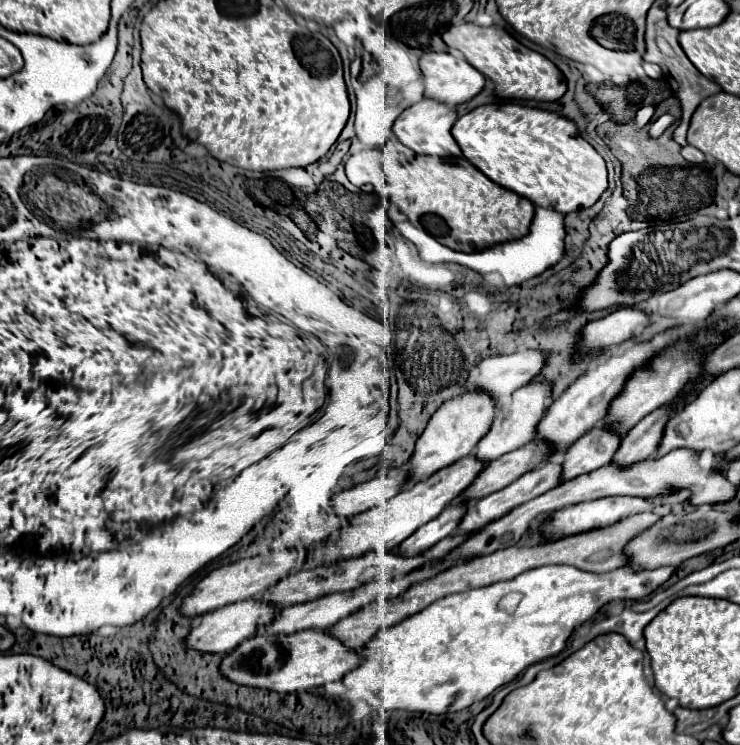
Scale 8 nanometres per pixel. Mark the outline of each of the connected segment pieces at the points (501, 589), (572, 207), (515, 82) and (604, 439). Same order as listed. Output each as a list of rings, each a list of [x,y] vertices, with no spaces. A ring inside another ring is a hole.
[[[544,565],[532,571],[524,571],[516,579],[504,583],[494,583],[488,587],[442,597],[420,613],[410,615],[392,627],[380,629],[374,639],[370,639],[370,643],[362,647],[362,663],[340,679],[340,683],[344,685],[342,697],[350,703],[366,701],[372,709],[380,711],[404,709],[434,715],[462,711],[472,703],[486,699],[494,689],[510,683],[526,667],[558,655],[566,647],[566,639],[572,635],[572,631],[588,621],[602,605],[618,599],[638,601],[650,595],[672,573],[672,567],[660,567],[642,573],[634,573],[626,567],[608,573],[588,573],[572,565]],[[510,591],[522,593],[522,599],[512,615],[500,607],[496,609],[498,601]]]
[[[490,103],[462,115],[452,135],[464,157],[488,179],[544,209],[558,207],[566,215],[592,207],[608,187],[606,161],[562,115],[516,103]]]
[[[458,23],[458,25],[452,25],[442,35],[442,39],[448,47],[460,49],[472,67],[476,67],[484,77],[492,79],[496,85],[496,95],[502,99],[542,101],[542,89],[546,87],[546,101],[556,101],[568,89],[562,71],[550,59],[528,49],[502,27],[480,27],[474,23]],[[542,77],[544,77],[544,81],[546,79],[548,81],[542,83]],[[560,79],[564,79],[564,81],[560,81]]]
[[[600,425],[592,427],[586,435],[582,435],[566,453],[562,461],[560,483],[570,481],[578,475],[590,473],[612,461],[620,437]]]

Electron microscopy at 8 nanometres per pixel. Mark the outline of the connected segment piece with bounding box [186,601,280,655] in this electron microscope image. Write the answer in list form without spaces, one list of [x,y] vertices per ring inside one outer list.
[[[256,601],[232,603],[228,607],[222,607],[220,611],[202,615],[200,625],[196,621],[194,627],[190,629],[190,633],[186,637],[186,647],[194,649],[194,651],[202,651],[202,653],[224,655],[224,653],[232,651],[232,647],[238,647],[240,641],[248,639],[250,635],[256,635],[256,627],[260,627],[260,623],[270,623],[278,611],[280,609],[274,609],[274,607],[260,607],[260,603],[256,603]]]

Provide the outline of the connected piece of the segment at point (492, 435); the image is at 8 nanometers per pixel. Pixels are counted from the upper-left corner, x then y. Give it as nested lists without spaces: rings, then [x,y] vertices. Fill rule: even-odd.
[[[528,383],[528,385],[520,387],[520,391],[514,391],[510,401],[504,403],[504,407],[496,413],[490,431],[476,445],[474,457],[482,463],[490,463],[490,461],[494,461],[494,459],[498,459],[498,457],[502,457],[510,451],[516,451],[516,449],[524,447],[524,443],[534,439],[536,423],[540,421],[540,415],[544,415],[548,403],[550,403],[548,383]]]

